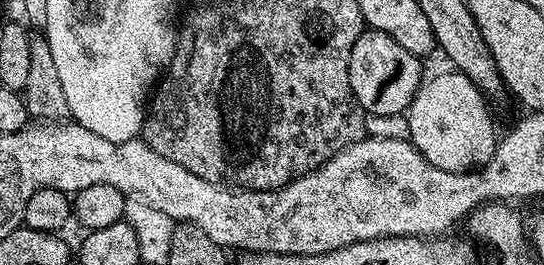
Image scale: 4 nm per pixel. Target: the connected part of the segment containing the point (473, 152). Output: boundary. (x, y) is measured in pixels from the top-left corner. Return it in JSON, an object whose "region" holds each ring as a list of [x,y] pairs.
{"region":[[[457,70],[442,72],[439,76],[423,79],[418,93],[408,109],[410,121],[410,143],[432,166],[449,172],[469,173],[469,168],[481,169],[489,164],[496,151],[494,120],[490,117],[490,108],[486,105],[487,97],[466,75]]]}

